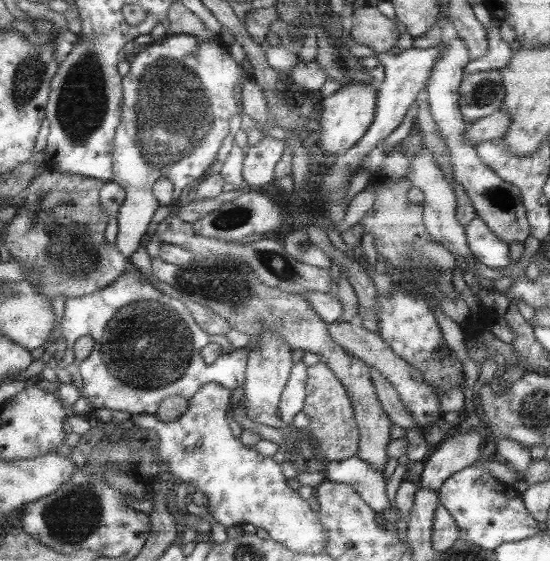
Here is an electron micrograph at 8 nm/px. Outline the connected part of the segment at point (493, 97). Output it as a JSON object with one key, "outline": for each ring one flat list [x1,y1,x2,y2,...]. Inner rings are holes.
{"outline":[[498,70,479,71,463,77,459,87,459,106,467,123,501,110,505,88]]}

